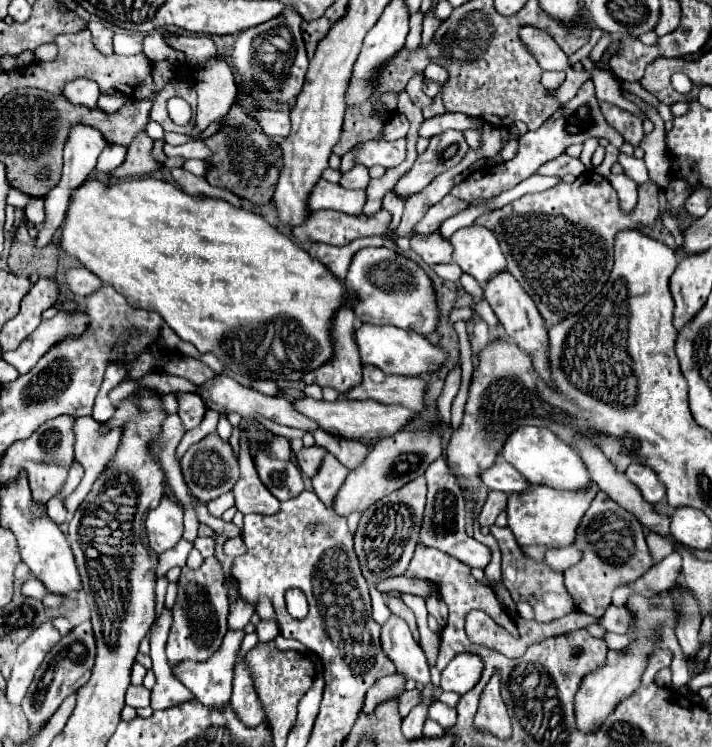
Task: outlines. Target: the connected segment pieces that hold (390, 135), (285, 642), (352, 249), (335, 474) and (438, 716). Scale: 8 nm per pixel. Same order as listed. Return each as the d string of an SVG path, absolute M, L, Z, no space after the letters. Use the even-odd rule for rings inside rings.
M395 114L387 126L383 128L383 138L381 140L397 140L397 138L403 138L407 136L407 130L409 130L409 120L405 114Z
M280 634L277 636L277 639L275 639L274 641L280 650L292 649L297 652L301 652L302 654L307 652L305 646L303 646L303 644L301 644L299 641L292 639L285 639Z
M357 238L355 242L347 244L347 246L327 246L327 244L313 244L309 248L309 254L313 258L317 258L319 262L323 262L341 282L345 282L345 274L347 274L347 268L351 264L351 258L357 250L365 248L365 246L383 246L383 238Z
M331 454L325 456L317 476L313 478L313 490L317 492L319 500L327 506L327 508L333 508L333 502L335 502L335 496L339 492L339 488L343 486L345 478L347 478L349 470Z
M437 700L437 704L431 704L429 706L427 718L439 722L445 730L449 730L455 724L455 720L457 720L457 712L455 712L455 708L449 708L449 706L445 706L443 702Z

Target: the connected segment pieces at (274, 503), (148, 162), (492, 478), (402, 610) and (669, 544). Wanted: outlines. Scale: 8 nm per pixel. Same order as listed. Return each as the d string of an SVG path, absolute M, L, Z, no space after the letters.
M241 434L241 452L239 452L239 480L235 484L235 506L239 512L249 514L275 514L281 508L281 502L263 486L253 466L253 456L249 454L249 444L245 434Z
M145 134L145 136L137 136L137 140L133 140L133 144L129 144L125 162L115 172L111 172L111 176L117 176L117 178L143 176L143 174L153 174L161 168L163 168L163 164L153 158L151 138Z
M503 460L481 470L479 478L489 490L501 490L507 494L523 492L527 488L527 480L513 466L509 466L509 462L503 462Z
M385 593L383 596L386 600L388 608L393 614L396 614L401 618L405 618L405 620L409 620L409 628L411 628L411 632L413 632L415 640L419 640L419 630L417 630L415 614L409 610L398 595L390 596L388 593Z
M655 532L648 533L646 542L649 546L651 556L653 556L654 565L661 562L661 560L674 551L673 541L670 538L660 536Z

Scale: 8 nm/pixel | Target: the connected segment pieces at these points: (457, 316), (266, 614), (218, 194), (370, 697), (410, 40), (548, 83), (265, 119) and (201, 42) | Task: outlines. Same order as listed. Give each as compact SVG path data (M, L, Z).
M471 306L465 308L453 309L449 315L448 321L450 324L454 324L457 321L467 321L474 314L474 310Z
M261 598L257 604L257 614L261 616L261 620L277 620L275 618L275 610L271 606L271 602L267 598Z
M173 168L171 170L175 182L179 188L183 188L187 194L193 194L193 196L211 196L211 198L223 198L235 206L241 206L241 200L233 194L233 192L227 192L225 188L217 188L217 186L211 186L205 176L195 176L187 170L181 170L181 168Z
M393 674L380 678L369 688L365 697L363 712L371 714L381 702L385 702L393 696L399 696L403 690L405 690L405 680L401 680L401 676Z
M421 12L413 14L409 20L409 34L407 34L407 42L405 42L409 52L413 52L421 44L421 20L423 20Z
M543 72L543 86L545 88L557 88L565 80L565 72Z
M261 110L259 114L253 114L257 122L261 122L263 132L269 136L285 138L291 132L291 112L289 110Z
M177 36L169 44L187 56L187 64L195 66L217 56L217 46L209 36Z

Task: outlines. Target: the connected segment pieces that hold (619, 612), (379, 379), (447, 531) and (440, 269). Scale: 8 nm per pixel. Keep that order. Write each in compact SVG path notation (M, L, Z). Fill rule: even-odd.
M611 604L611 606L605 610L605 614L603 614L601 618L597 618L597 622L599 622L605 630L609 630L609 632L627 634L627 628L629 628L629 624L631 624L631 616L629 616L629 612L627 612L625 606L617 608L617 606Z
M363 366L361 384L343 392L341 400L377 400L381 404L399 404L413 412L423 408L425 382L415 376L391 376L375 366Z
M445 458L431 462L425 472L425 478L427 478L429 492L427 492L425 520L421 526L421 544L441 548L443 552L455 556L463 564L469 564L471 568L485 568L491 560L491 550L485 544L481 544L479 540L467 536L465 528L469 521L469 512L466 510L465 498L459 484L457 484L457 478L449 470Z
M453 262L447 264L437 264L433 266L435 274L445 278L445 280L451 280L451 282L459 282L459 276L461 276L461 268Z

